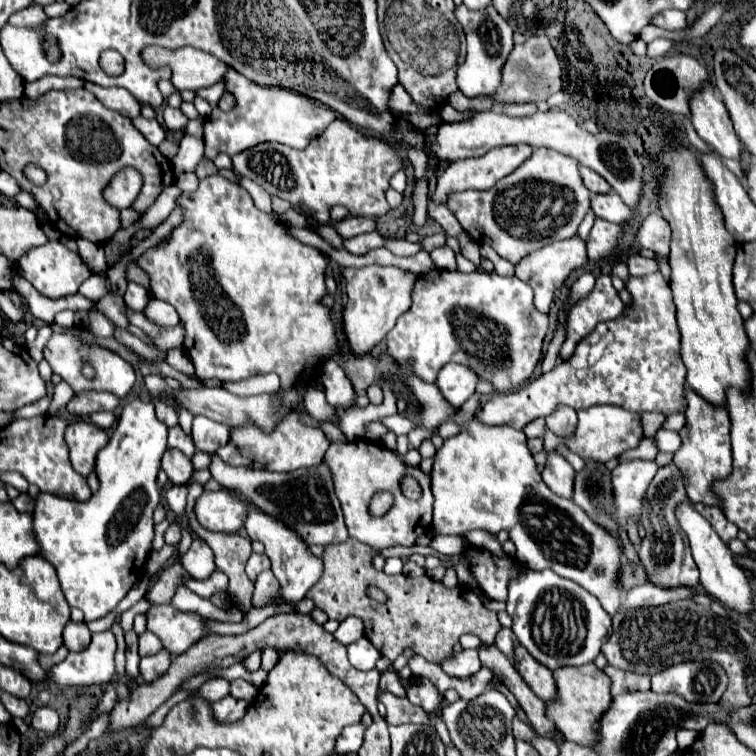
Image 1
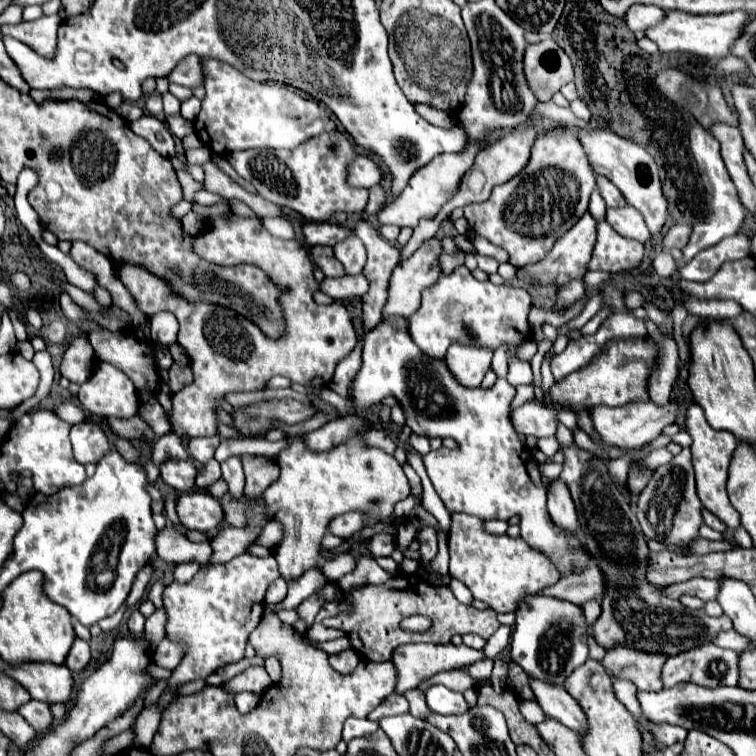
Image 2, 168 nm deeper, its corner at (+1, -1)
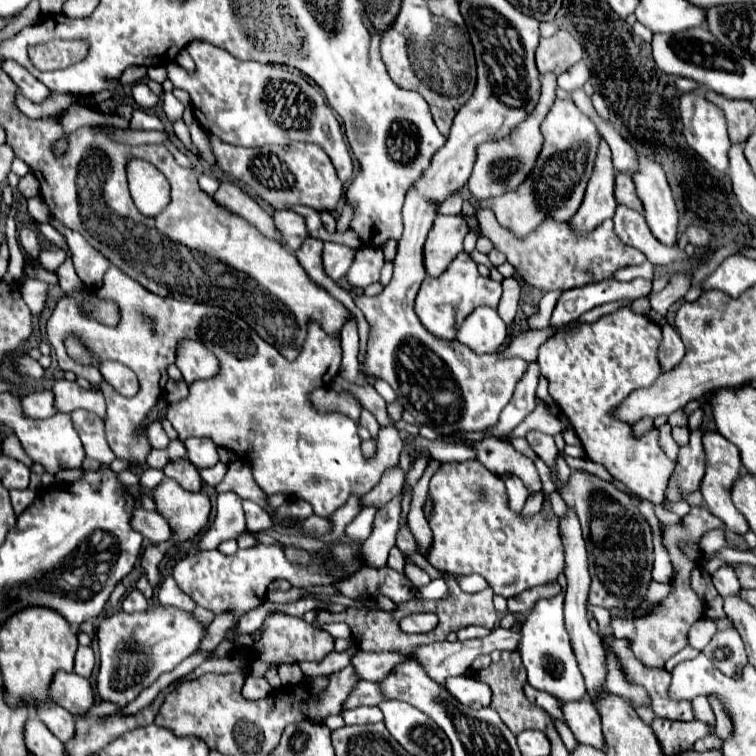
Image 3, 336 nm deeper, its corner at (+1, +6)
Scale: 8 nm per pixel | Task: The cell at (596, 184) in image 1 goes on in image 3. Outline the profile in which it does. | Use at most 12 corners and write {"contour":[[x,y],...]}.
{"contour":[[617,172],[615,198],[637,212],[643,204],[631,176]]}

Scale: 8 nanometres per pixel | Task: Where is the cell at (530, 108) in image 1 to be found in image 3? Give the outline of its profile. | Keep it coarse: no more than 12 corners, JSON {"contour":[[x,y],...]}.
{"contour":[[603,140],[571,224],[585,234],[613,218],[615,168]]}

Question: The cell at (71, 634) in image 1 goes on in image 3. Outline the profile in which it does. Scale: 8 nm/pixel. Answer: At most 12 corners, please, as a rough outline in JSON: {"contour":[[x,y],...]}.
{"contour":[[79,646],[75,674],[89,678],[95,668],[93,650]]}

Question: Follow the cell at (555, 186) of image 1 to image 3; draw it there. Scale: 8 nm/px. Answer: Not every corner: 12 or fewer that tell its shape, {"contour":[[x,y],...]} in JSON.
{"contour":[[571,98],[541,124],[531,178],[479,204],[529,234],[575,216],[601,142]]}

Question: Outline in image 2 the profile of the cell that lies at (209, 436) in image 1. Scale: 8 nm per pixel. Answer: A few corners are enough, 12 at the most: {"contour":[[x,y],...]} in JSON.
{"contour":[[219,435],[189,441],[191,455],[207,463],[219,445]]}

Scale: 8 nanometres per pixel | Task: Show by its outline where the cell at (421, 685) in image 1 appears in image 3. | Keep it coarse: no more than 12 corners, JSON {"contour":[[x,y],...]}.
{"contour":[[473,676],[445,688],[469,708],[491,704],[491,688]]}

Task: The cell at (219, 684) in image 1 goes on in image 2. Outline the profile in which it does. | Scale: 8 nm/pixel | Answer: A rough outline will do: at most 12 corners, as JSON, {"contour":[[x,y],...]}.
{"contour":[[249,667],[221,687],[229,693],[263,693],[271,677],[263,667]]}

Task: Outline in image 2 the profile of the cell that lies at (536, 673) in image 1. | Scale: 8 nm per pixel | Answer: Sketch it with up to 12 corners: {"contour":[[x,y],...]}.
{"contour":[[529,677],[545,715],[583,733],[587,719],[563,685]]}

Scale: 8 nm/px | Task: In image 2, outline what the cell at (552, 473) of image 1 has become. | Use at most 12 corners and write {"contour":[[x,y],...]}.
{"contour":[[553,479],[547,491],[551,519],[575,531],[577,511],[567,483]]}

